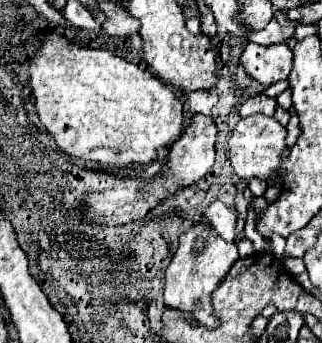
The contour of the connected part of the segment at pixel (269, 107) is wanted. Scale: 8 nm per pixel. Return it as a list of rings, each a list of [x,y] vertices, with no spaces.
[[[259,93],[259,95],[249,97],[249,99],[239,107],[239,115],[241,115],[241,117],[249,117],[249,115],[257,115],[257,113],[273,115],[275,109],[277,109],[277,99]]]

